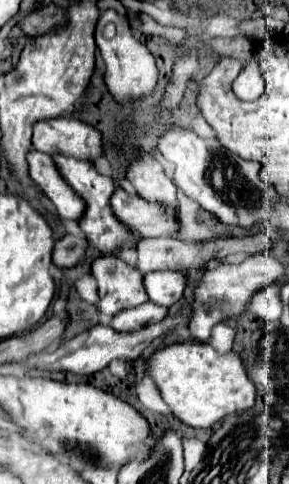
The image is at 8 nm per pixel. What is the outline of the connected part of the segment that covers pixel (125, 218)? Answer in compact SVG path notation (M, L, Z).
M121 187L115 189L111 197L113 215L129 227L137 237L175 237L179 233L179 225L173 215L165 213L159 205L145 203L139 195L131 197Z

